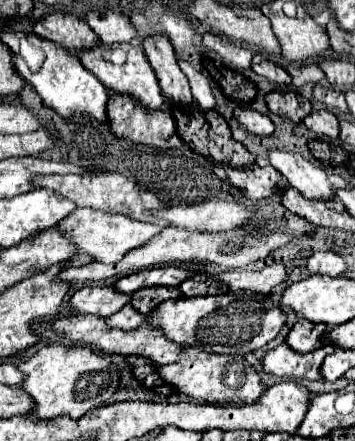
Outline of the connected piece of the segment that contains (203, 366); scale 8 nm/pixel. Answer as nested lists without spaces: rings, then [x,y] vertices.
[[[183,348],[175,364],[159,366],[161,378],[175,390],[209,404],[253,404],[263,394],[263,384],[255,368],[241,356],[209,354],[199,348]]]

